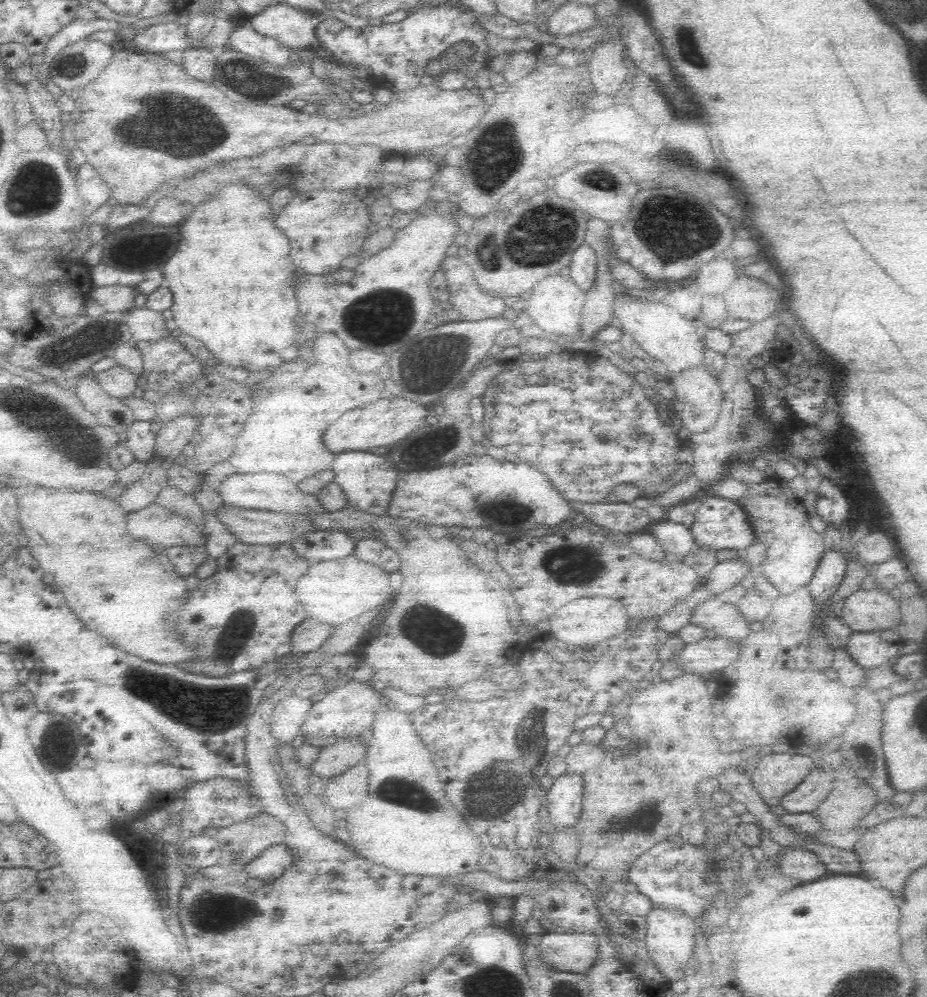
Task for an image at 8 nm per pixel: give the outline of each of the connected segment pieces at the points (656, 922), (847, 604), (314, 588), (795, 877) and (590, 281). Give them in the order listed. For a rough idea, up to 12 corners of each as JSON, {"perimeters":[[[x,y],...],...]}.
{"perimeters":[[[654,908],[646,946],[665,980],[684,978],[694,920]],[[868,583],[838,609],[854,633],[896,630],[897,601]],[[354,554],[312,563],[295,593],[339,633],[392,600],[390,576]],[[778,849],[774,864],[793,883],[829,874],[815,852]],[[590,246],[573,252],[567,272],[587,293],[597,273]]]}

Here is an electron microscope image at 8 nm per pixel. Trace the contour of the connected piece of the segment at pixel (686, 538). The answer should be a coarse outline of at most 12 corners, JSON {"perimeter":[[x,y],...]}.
{"perimeter":[[658,514],[647,532],[670,558],[696,552],[689,523],[676,524]]}

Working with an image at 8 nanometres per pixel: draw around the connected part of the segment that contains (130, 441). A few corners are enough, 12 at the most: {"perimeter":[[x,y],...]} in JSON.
{"perimeter":[[134,422],[119,441],[136,461],[156,458],[156,428]]}

